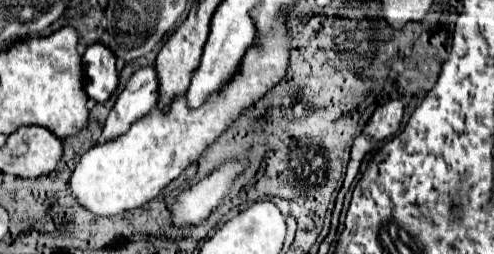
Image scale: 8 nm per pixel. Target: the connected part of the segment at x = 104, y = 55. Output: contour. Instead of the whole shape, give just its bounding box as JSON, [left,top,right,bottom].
[83,42,117,102]

